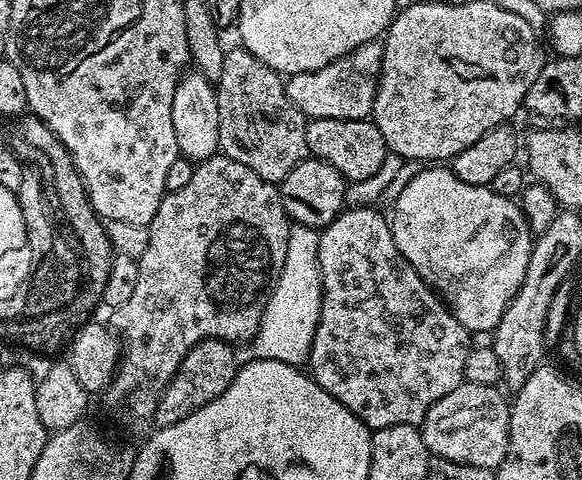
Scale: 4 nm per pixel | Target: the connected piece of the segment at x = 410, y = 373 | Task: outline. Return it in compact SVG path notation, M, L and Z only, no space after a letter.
M373 205L346 206L341 214L335 217L335 221L331 221L318 234L321 236L317 239L315 250L317 253L317 272L321 275L321 316L317 321L313 344L309 350L307 367L311 372L311 378L327 394L335 397L335 401L342 403L360 423L365 424L373 431L387 429L391 425L411 425L420 428L422 421L431 409L431 405L435 405L435 401L447 397L447 393L451 393L460 383L465 382L465 362L471 350L471 333L466 327L459 325L459 321L445 306L437 292L421 280L417 270L407 261L407 257L403 257L403 253L399 253L399 245L395 245L390 220L386 216L384 219L375 208L376 206Z

